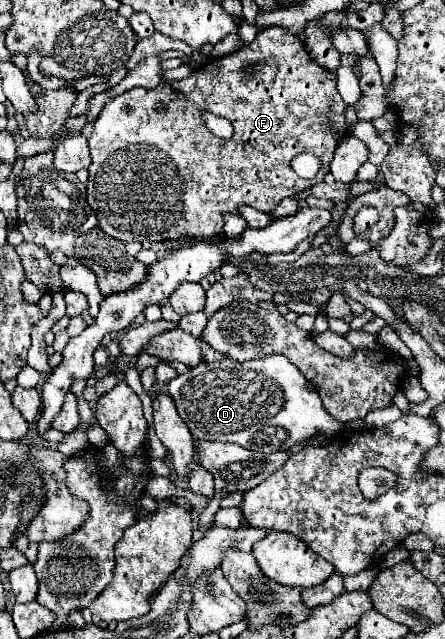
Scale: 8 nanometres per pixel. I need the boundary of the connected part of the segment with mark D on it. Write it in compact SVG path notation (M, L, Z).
M263 356L237 362L233 358L223 358L217 362L203 362L201 366L189 368L185 374L167 382L167 392L175 400L175 406L187 424L189 432L197 440L217 440L217 442L235 442L253 452L281 452L293 446L299 440L307 440L317 434L337 434L343 430L343 424L337 422L321 406L321 398L311 382L285 358L285 356Z

